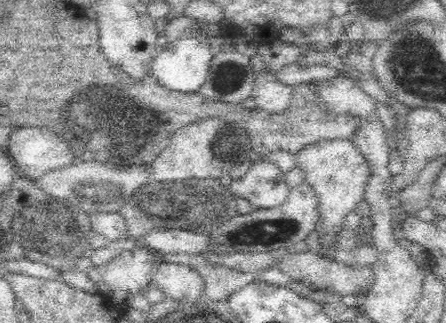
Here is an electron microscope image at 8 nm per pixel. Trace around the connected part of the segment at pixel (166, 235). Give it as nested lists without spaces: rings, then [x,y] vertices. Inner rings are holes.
[[[170,229],[155,230],[139,243],[157,255],[183,253],[196,255],[206,252],[212,239],[212,233],[202,234],[182,229]]]

